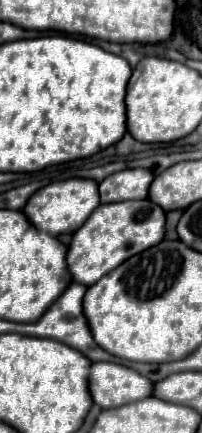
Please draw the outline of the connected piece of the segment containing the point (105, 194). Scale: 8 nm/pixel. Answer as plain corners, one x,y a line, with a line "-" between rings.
144,168
122,170
108,176
100,186
100,202
122,202
122,200
138,200
148,196
148,188
154,180
154,174

